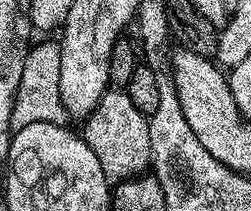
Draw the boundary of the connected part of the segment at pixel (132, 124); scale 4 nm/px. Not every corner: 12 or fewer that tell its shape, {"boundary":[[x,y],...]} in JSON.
{"boundary":[[111,87],[82,122],[108,182],[151,165],[148,114]]}

